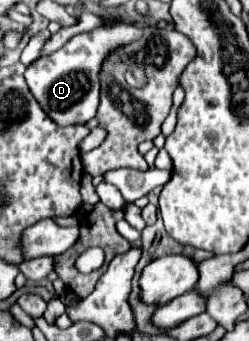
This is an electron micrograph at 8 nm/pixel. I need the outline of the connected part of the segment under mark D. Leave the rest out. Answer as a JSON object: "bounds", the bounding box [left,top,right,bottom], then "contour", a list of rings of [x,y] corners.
{"bounds":[25,29,141,127],"contour":[[[93,29],[71,37],[59,51],[39,59],[25,71],[25,81],[41,109],[61,127],[83,125],[95,117],[99,103],[99,69],[105,53],[141,37],[141,29]]]}

